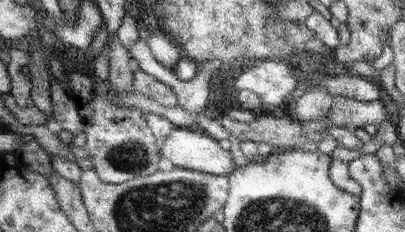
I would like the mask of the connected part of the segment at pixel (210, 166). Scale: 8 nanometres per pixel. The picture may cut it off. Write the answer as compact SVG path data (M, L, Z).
M175 127L159 145L162 159L168 159L175 167L185 170L226 176L238 166L217 139L191 127Z

